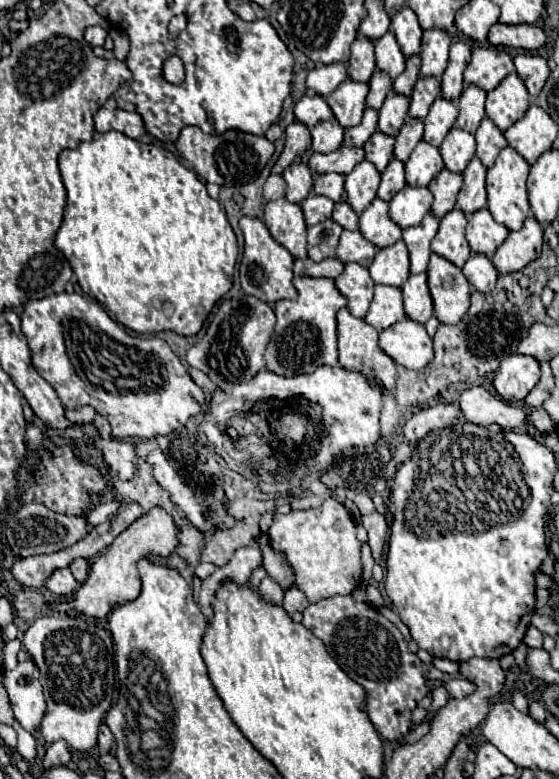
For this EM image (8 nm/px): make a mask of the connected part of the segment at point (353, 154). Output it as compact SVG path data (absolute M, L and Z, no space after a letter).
M341 147L333 153L327 153L327 155L321 155L321 153L313 153L307 161L309 169L317 175L323 175L323 173L339 173L339 175L347 175L353 171L353 167L363 161L365 153L363 149L351 149L351 147Z

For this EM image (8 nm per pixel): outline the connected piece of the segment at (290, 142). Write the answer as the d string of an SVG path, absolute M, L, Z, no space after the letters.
M299 121L291 123L291 125L285 129L285 137L287 137L285 149L283 149L283 153L279 155L277 163L275 163L273 169L271 169L273 175L283 173L285 167L289 167L293 161L297 161L299 157L303 157L303 153L309 151L309 147L311 147L309 129L307 129L303 123L299 123Z

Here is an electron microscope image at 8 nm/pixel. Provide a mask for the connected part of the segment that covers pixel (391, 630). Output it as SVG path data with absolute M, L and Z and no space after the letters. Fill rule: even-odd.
M335 595L309 605L303 611L303 625L319 637L337 665L367 691L367 715L379 735L387 741L401 741L409 735L411 713L429 693L423 663L407 649L401 631L369 603L357 603L351 595ZM403 723L403 733L401 733Z

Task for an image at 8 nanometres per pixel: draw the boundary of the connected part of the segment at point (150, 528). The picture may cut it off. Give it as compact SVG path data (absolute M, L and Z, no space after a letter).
M153 507L149 513L145 513L143 517L139 517L139 521L135 521L133 525L129 525L113 543L111 547L107 547L91 565L91 571L85 579L85 583L73 593L71 599L47 599L47 607L55 613L65 613L69 617L81 615L81 617L95 617L101 619L105 617L115 605L121 605L123 601L133 601L139 595L141 589L141 581L139 581L139 573L135 569L135 563L143 557L149 557L151 553L167 557L169 553L173 553L179 545L177 539L177 527L173 523L173 517L161 509L161 507Z

